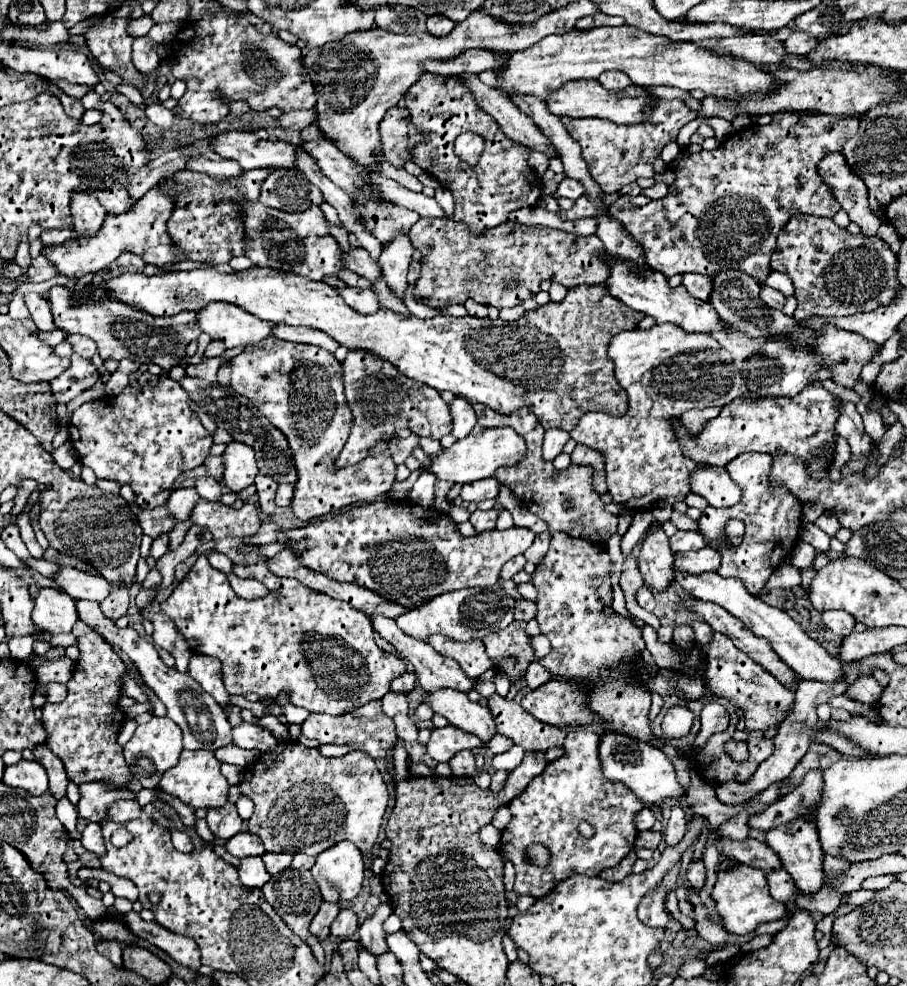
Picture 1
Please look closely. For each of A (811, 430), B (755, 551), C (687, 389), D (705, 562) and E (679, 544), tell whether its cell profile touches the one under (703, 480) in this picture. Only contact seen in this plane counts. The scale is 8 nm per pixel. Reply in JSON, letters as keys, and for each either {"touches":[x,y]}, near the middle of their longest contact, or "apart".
{"A":{"touches":[711,465]},"B":{"touches":[736,484]},"C":{"touches":[690,477]},"D":"apart","E":"apart"}

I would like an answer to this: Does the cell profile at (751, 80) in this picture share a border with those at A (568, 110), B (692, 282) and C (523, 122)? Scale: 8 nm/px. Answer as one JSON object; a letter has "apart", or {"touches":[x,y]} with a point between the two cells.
{"A":{"touches":[569,81]},"B":"apart","C":{"touches":[503,92]}}

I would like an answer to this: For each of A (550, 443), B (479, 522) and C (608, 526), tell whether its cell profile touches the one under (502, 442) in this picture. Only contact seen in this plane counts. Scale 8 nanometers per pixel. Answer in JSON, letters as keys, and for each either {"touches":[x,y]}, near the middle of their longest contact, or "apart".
{"A":"apart","B":"apart","C":{"touches":[519,435]}}

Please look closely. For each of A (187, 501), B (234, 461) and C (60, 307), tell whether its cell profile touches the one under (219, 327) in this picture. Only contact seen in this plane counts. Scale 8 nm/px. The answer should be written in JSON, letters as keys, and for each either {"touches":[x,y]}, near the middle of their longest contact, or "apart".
{"A":"apart","B":"apart","C":{"touches":[198,323]}}

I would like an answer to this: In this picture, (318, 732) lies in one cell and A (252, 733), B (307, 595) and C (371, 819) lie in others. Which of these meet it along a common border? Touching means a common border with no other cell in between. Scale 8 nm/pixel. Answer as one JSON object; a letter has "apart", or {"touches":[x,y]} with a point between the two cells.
{"A":"apart","B":{"touches":[347,712]},"C":{"touches":[365,753]}}

